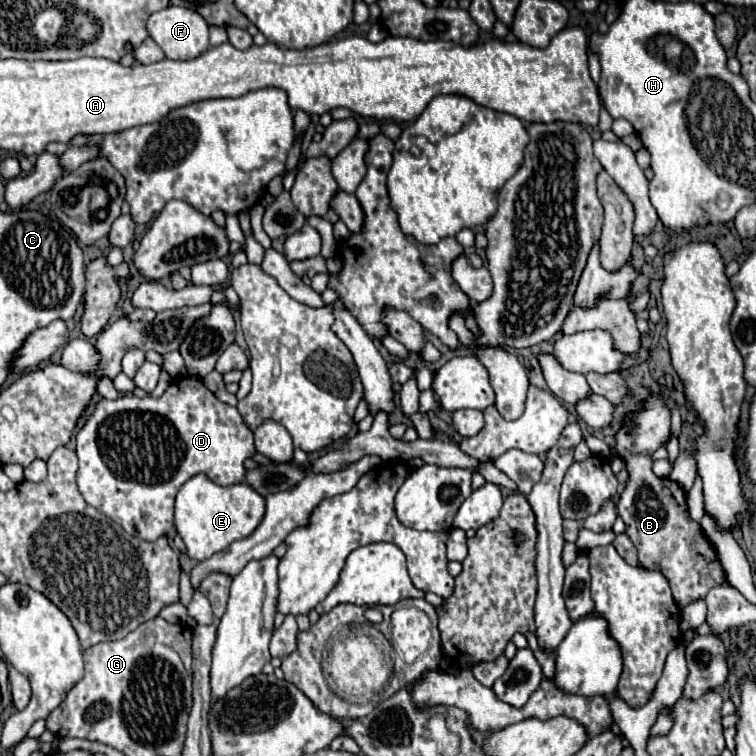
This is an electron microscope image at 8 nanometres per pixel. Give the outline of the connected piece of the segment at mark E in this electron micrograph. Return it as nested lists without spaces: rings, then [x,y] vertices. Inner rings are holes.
[[[203,473],[191,477],[179,489],[175,499],[175,529],[187,547],[187,555],[195,561],[205,561],[227,549],[233,541],[249,537],[261,523],[263,515],[265,499],[249,483],[221,487]]]

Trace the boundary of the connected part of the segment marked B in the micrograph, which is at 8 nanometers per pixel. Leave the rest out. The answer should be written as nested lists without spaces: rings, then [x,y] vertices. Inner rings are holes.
[[[627,453],[625,455],[625,465],[629,469],[629,481],[627,481],[627,487],[625,491],[619,495],[619,501],[617,501],[617,513],[619,517],[625,521],[627,525],[627,535],[629,539],[633,541],[633,545],[637,547],[639,551],[639,563],[647,569],[659,569],[669,581],[671,581],[671,591],[673,591],[673,597],[677,601],[679,607],[683,605],[689,605],[691,601],[699,599],[699,597],[705,597],[707,591],[721,583],[723,581],[723,567],[717,559],[717,553],[715,549],[711,547],[711,543],[705,539],[703,535],[703,529],[699,523],[691,521],[687,517],[687,501],[685,501],[685,491],[675,485],[675,481],[671,479],[659,479],[653,475],[651,471],[651,457],[649,455],[643,455],[643,453]]]

